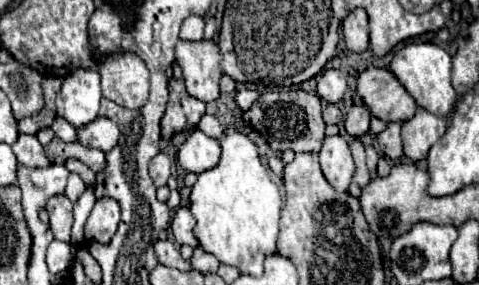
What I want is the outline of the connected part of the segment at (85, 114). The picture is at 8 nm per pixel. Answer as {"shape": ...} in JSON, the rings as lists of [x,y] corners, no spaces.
{"shape":[[[75,70],[65,78],[61,92],[57,94],[57,116],[69,124],[81,128],[97,118],[101,100],[99,74],[95,70]]]}

